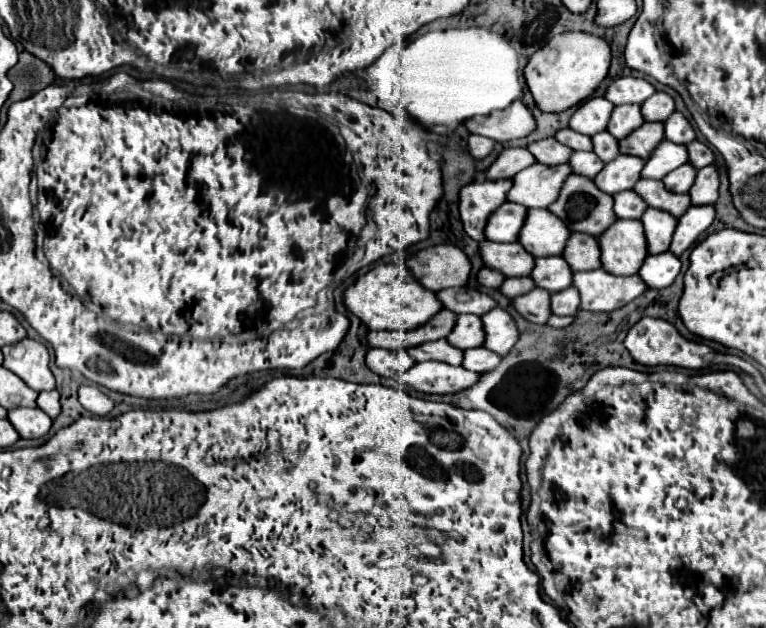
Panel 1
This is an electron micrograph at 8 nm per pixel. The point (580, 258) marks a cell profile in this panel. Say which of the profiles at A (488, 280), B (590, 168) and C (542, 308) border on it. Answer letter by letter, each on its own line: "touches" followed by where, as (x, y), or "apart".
A: apart
B: apart
C: apart

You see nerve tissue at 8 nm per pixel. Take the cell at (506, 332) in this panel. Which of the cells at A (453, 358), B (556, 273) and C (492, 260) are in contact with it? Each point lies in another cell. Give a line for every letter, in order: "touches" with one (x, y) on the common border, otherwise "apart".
A: apart
B: apart
C: apart

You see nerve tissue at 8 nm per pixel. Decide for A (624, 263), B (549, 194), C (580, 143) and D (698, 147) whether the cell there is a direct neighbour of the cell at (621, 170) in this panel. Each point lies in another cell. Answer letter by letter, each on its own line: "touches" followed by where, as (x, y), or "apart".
A: apart
B: apart
C: apart
D: apart

